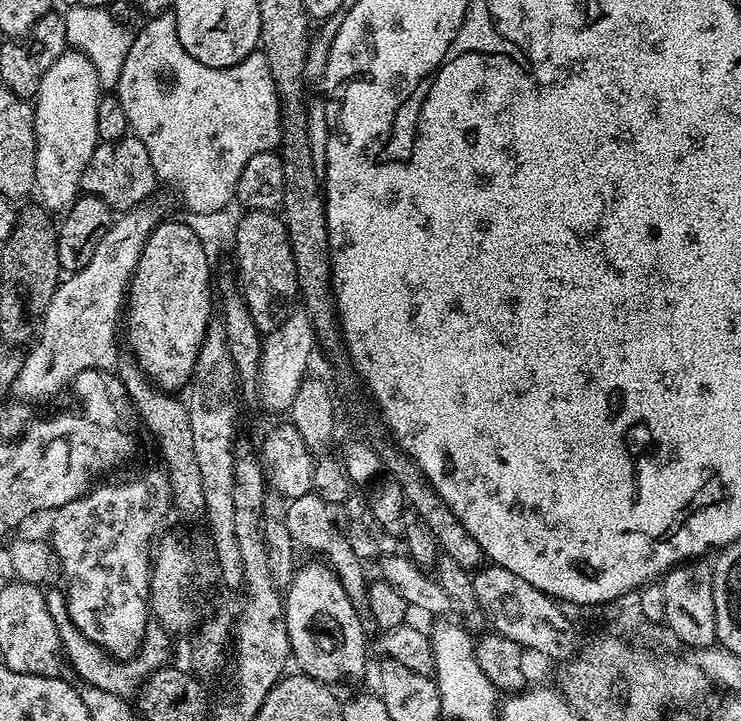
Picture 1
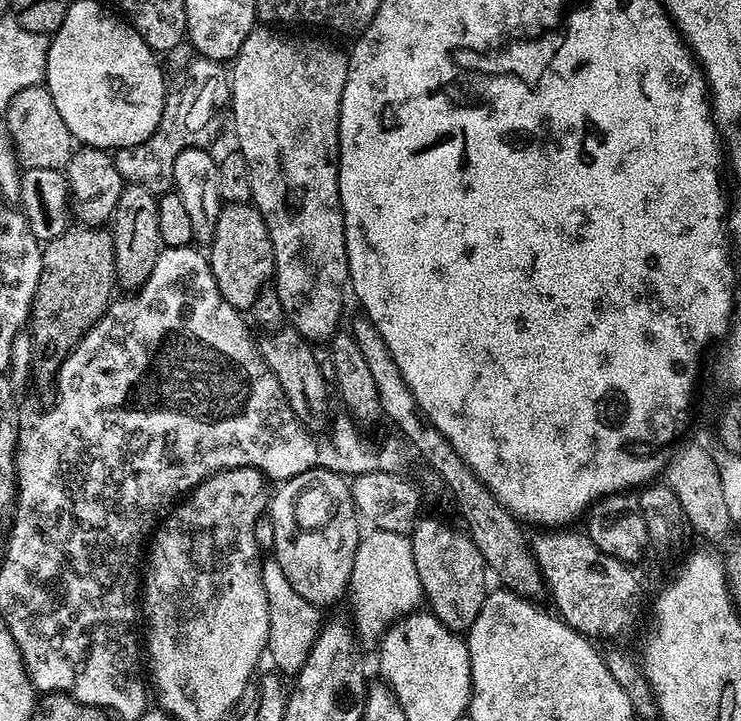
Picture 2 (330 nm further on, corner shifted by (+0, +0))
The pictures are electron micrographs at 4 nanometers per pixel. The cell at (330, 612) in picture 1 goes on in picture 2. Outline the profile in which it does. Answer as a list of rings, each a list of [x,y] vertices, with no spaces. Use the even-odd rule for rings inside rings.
[[[311,468],[309,472],[291,476],[277,488],[280,489],[277,492],[275,489],[270,500],[274,559],[282,566],[282,574],[290,578],[290,586],[306,602],[317,606],[332,604],[348,592],[354,554],[362,535],[349,481],[328,468]]]

